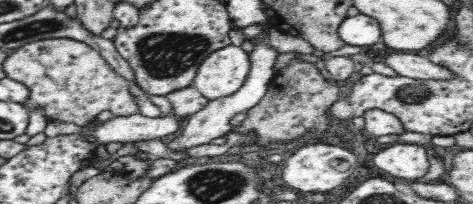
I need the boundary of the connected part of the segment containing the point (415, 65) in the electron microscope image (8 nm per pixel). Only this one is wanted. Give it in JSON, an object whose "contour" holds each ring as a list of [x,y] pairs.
{"contour":[[[394,52],[394,54],[388,54],[384,58],[384,64],[406,78],[434,80],[453,79],[455,77],[455,74],[449,68],[434,64],[431,60],[426,60],[424,56],[416,56],[416,54]]]}

